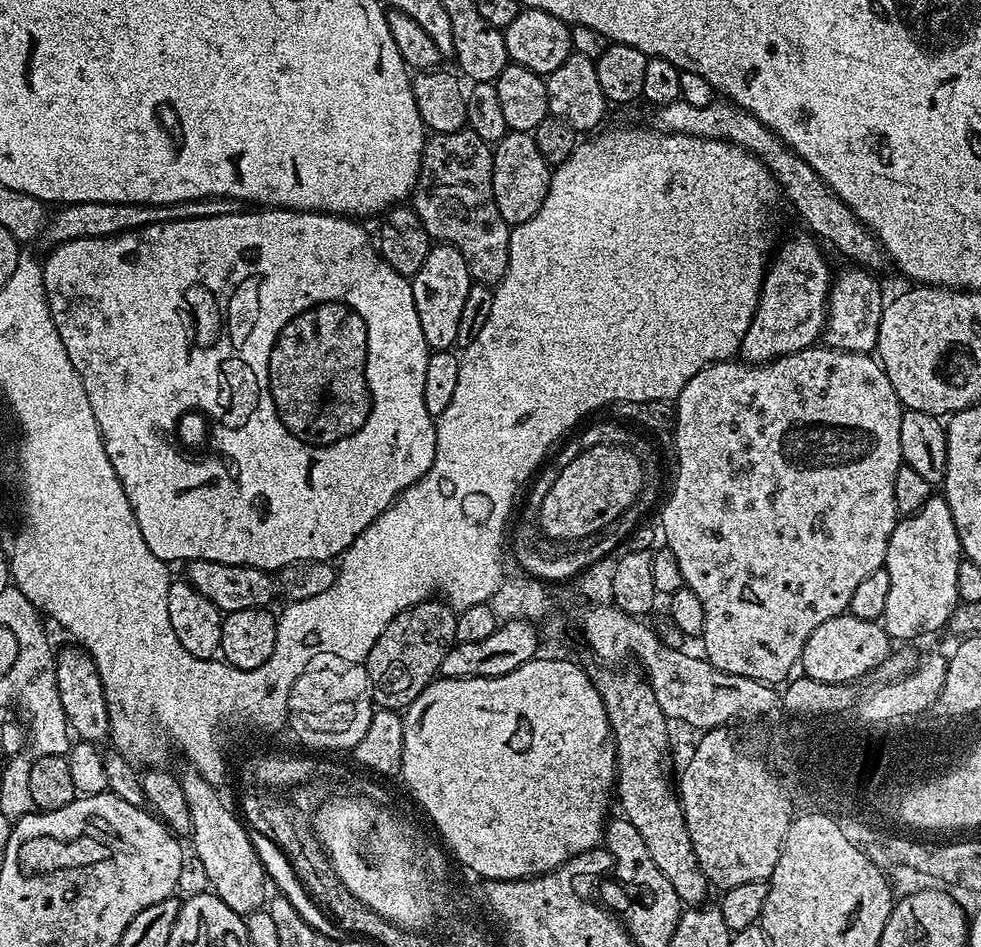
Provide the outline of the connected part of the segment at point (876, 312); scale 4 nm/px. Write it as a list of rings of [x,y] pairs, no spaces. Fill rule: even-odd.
[[[848,266],[841,273],[838,272],[832,281],[831,290],[828,293],[828,317],[824,323],[823,343],[830,348],[837,348],[843,352],[871,353],[878,342],[878,322],[882,322],[882,310],[886,300],[882,298],[882,290],[873,277],[871,271],[859,266]]]

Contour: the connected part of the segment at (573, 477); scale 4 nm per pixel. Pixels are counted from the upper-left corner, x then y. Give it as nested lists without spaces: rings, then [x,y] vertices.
[[[598,445],[582,451],[558,474],[554,486],[539,497],[538,525],[554,541],[580,541],[602,530],[638,499],[646,471],[629,447]]]

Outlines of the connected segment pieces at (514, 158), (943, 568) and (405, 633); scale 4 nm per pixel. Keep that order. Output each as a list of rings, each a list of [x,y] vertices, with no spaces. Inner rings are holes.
[[[510,130],[495,144],[492,148],[492,189],[498,214],[502,214],[507,224],[515,226],[530,222],[530,218],[542,210],[552,173],[553,169],[538,150],[538,142],[533,133]]]
[[[933,494],[926,502],[926,506],[922,506],[922,510],[897,519],[896,529],[894,534],[890,534],[890,546],[884,559],[884,569],[890,574],[890,595],[886,597],[886,610],[882,617],[883,626],[893,641],[899,642],[899,640],[904,640],[900,642],[912,642],[910,640],[914,639],[915,636],[924,636],[927,632],[936,632],[939,628],[943,629],[947,625],[950,614],[956,609],[958,603],[956,595],[958,594],[958,566],[961,559],[960,539],[958,538],[958,530],[954,526],[954,514],[950,514],[950,506],[944,501],[943,495]]]
[[[423,600],[421,604],[399,612],[386,630],[378,634],[378,642],[374,642],[366,661],[377,709],[403,710],[422,694],[427,684],[437,679],[442,659],[457,641],[456,618],[457,613],[443,600]]]

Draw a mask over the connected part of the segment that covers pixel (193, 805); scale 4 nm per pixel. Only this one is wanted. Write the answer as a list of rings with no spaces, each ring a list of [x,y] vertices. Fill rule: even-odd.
[[[195,770],[187,771],[179,773],[178,779],[192,819],[190,833],[192,848],[196,851],[201,866],[204,867],[204,876],[209,884],[207,887],[238,915],[251,917],[251,912],[256,912],[259,908],[261,911],[265,907],[266,877],[262,862],[258,862],[258,854],[248,837],[249,829],[245,827],[237,813],[236,817],[224,805],[223,798],[216,793],[219,792],[217,785],[209,783]]]

